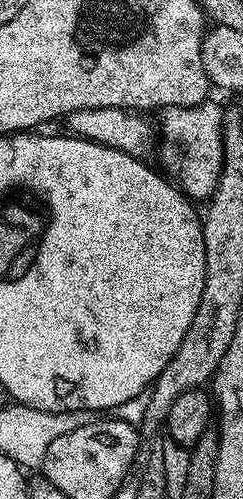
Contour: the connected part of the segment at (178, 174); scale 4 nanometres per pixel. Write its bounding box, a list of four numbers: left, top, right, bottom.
[157,99,224,203]

